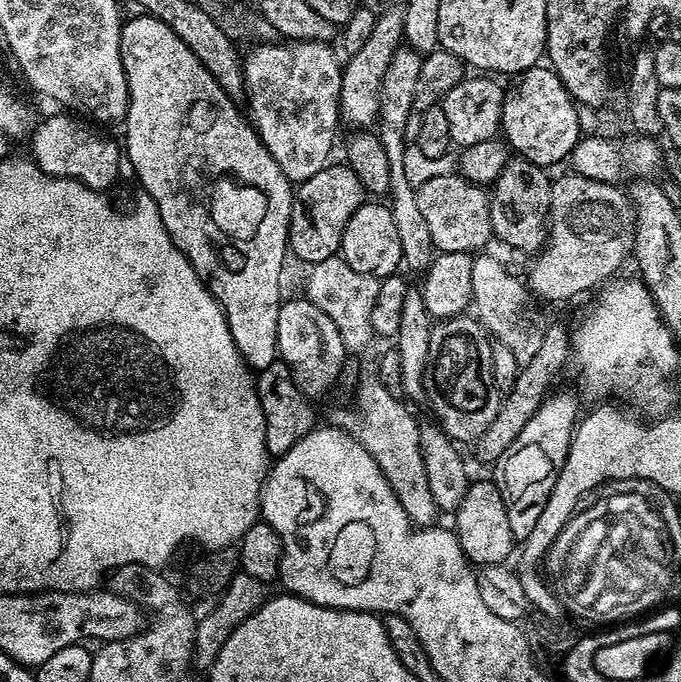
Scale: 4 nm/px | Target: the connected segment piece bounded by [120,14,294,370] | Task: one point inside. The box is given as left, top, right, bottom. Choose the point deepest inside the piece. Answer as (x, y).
(224, 201)

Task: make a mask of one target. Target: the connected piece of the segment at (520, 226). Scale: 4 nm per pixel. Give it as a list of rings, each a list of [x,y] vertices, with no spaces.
[[[523,157],[509,159],[502,174],[490,188],[490,220],[493,237],[522,252],[534,254],[547,243],[544,213],[550,203],[549,173]]]

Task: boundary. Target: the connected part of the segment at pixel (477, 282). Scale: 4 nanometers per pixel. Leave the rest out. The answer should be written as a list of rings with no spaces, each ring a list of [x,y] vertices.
[[[479,253],[474,258],[471,288],[472,306],[485,331],[493,339],[502,342],[506,348],[510,349],[519,367],[524,367],[538,354],[548,324],[536,306],[537,301],[525,281],[518,280],[502,261],[494,255],[486,253]]]

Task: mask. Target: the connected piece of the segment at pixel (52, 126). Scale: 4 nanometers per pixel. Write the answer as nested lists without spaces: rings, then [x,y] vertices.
[[[62,113],[44,119],[30,134],[34,163],[45,176],[66,177],[77,180],[90,189],[107,191],[118,176],[120,160],[122,164],[121,145],[93,132],[87,123],[77,117]]]

